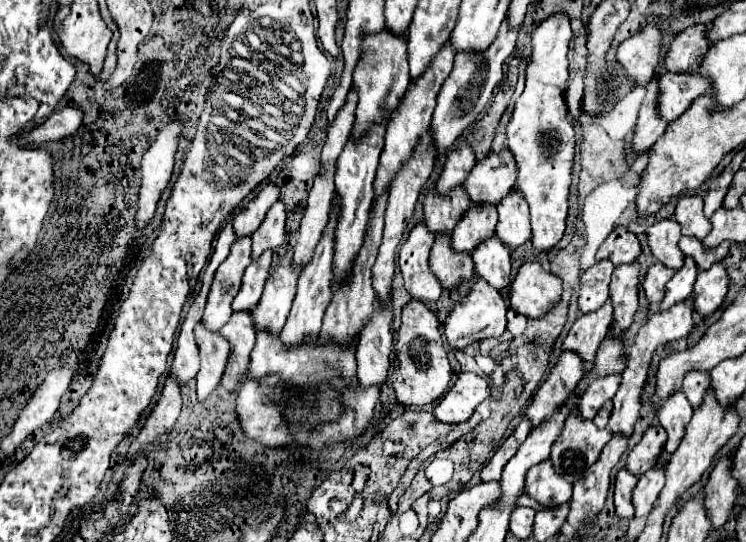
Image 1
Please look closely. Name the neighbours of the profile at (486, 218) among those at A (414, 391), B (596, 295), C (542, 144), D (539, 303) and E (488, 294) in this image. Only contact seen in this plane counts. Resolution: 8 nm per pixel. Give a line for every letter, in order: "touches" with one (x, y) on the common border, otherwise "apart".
A: apart
B: apart
C: apart
D: apart
E: apart

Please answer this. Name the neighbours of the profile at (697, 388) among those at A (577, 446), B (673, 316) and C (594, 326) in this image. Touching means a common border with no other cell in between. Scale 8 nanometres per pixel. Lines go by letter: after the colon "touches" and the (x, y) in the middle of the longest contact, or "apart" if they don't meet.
A: apart
B: apart
C: apart

